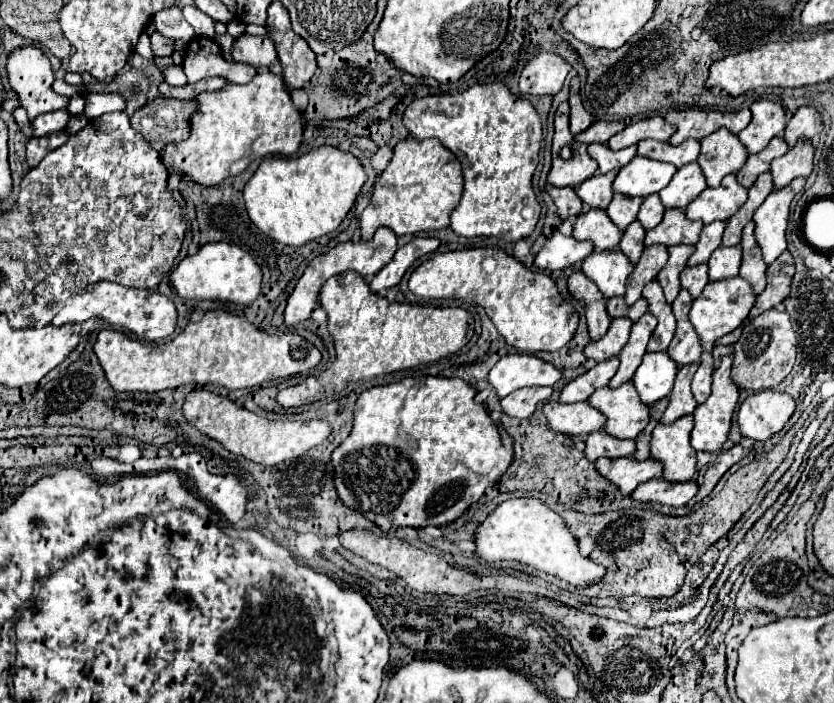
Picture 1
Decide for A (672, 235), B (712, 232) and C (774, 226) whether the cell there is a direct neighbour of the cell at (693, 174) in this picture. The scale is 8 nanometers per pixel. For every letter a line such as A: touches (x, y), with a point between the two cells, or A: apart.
A: touches (675, 207)
B: apart
C: apart

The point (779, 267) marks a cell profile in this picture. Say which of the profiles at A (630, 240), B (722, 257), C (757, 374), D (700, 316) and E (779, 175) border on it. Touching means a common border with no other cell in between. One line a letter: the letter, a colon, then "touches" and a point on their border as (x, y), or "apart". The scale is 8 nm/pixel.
A: apart
B: apart
C: touches (760, 314)
D: touches (751, 307)
E: apart

